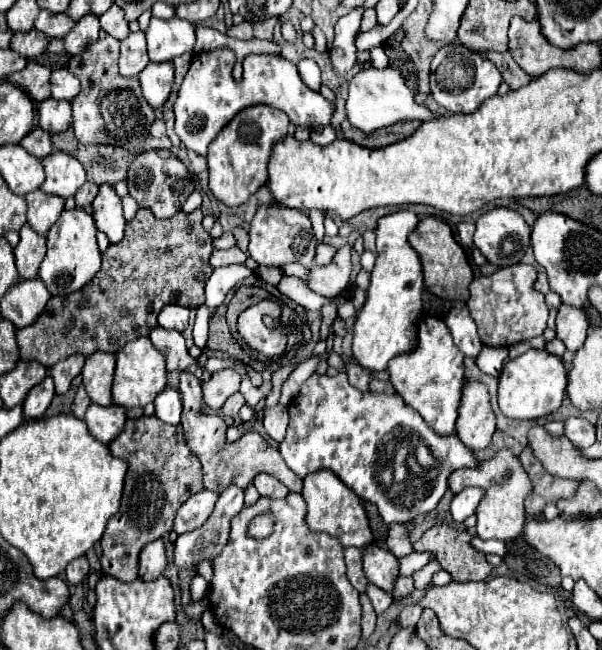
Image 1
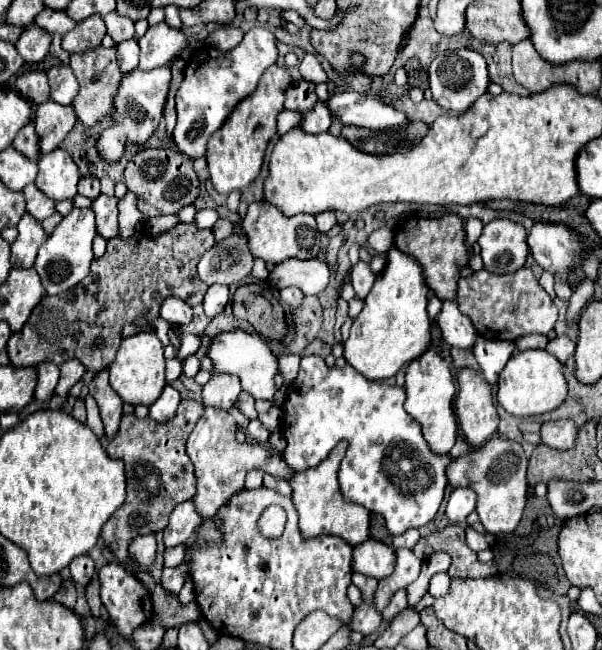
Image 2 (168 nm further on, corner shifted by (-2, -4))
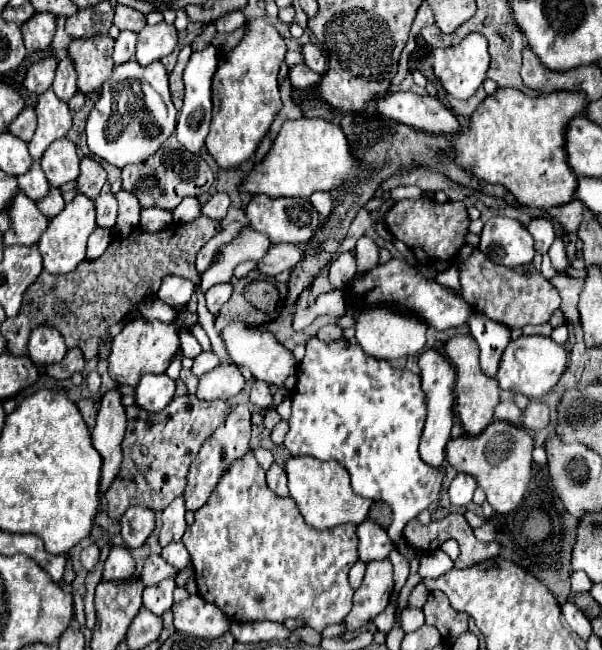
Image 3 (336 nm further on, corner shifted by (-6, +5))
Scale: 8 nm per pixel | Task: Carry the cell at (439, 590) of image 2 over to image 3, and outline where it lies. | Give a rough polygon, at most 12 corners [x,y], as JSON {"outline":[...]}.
{"outline":[[442,550],[422,556],[418,574],[440,578],[454,562]]}

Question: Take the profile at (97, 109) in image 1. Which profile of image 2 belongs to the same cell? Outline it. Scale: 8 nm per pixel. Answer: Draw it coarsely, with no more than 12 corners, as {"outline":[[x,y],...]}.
{"outline":[[116,49],[70,55],[80,83],[72,103],[92,127],[112,117],[120,85]]}

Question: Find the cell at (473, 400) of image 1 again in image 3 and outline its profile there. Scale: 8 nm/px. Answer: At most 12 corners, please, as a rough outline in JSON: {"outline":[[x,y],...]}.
{"outline":[[470,336],[446,342],[466,434],[494,422],[498,380],[480,370]]}

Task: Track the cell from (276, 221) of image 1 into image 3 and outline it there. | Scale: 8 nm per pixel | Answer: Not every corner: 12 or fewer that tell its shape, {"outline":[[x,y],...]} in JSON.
{"outline":[[258,194],[246,206],[272,244],[308,242],[320,214],[306,198]]}

